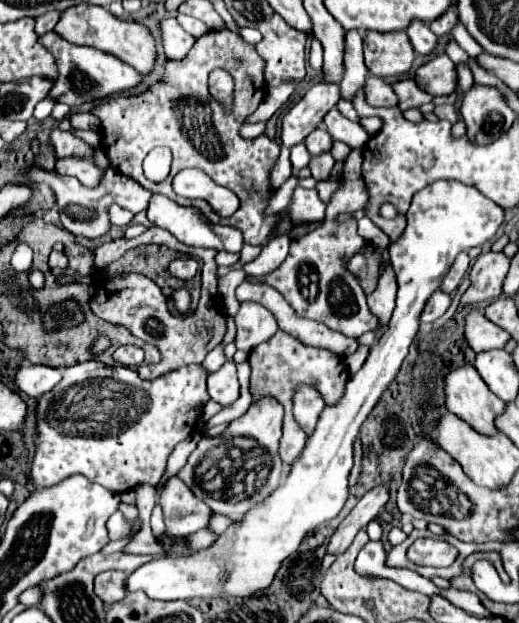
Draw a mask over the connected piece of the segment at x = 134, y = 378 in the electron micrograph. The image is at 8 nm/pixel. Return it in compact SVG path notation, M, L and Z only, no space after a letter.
M86 360L64 370L62 380L54 390L42 394L36 402L36 438L30 466L30 482L36 488L52 486L70 474L84 474L88 480L104 486L114 494L128 492L138 484L156 486L164 474L166 460L174 446L188 438L198 428L202 406L208 402L206 376L198 364L182 366L156 380L142 380L136 370L126 366L102 364Z

